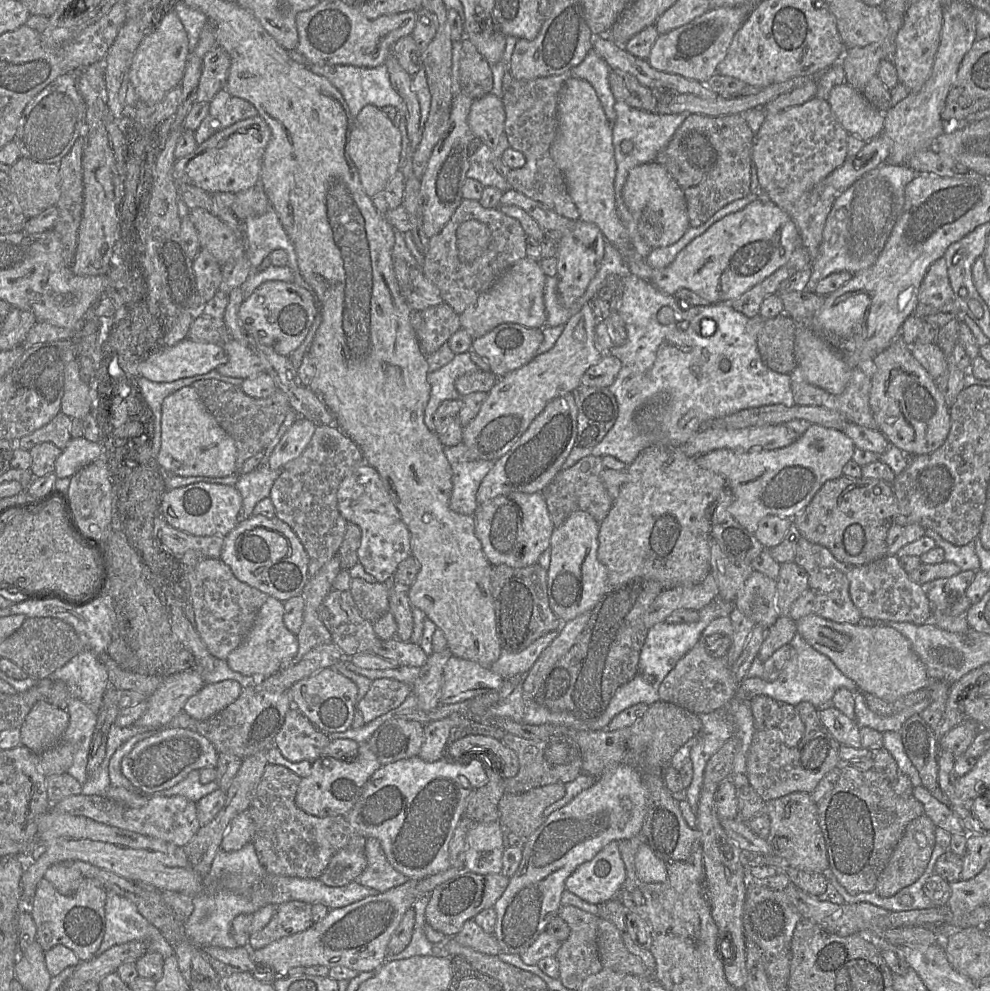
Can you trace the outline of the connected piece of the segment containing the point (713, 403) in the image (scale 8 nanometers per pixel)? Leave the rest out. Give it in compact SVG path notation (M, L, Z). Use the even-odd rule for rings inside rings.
M607 242L597 273L584 294L571 306L564 306L560 301L557 276L546 277L546 326L565 325L585 303L597 297L598 290L611 275L623 278L618 313L625 324L627 339L621 346L612 346L605 353L621 361L621 369L608 387L616 398L618 414L605 437L592 448L591 455L610 455L629 466L649 446L661 444L680 448L700 431L703 423L713 419L765 405L795 405L790 374L771 370L759 354L757 333L766 319L760 315L748 318L729 303L685 306L674 295L665 294L650 282L630 274L620 252ZM662 307L673 310L677 323L660 324L657 313ZM704 319L713 320L716 324L714 332L708 336L701 334L701 321ZM652 397L663 398L667 411L656 405L652 405L653 417L640 411Z

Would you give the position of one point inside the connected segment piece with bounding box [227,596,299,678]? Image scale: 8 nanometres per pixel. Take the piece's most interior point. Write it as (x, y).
(269, 643)

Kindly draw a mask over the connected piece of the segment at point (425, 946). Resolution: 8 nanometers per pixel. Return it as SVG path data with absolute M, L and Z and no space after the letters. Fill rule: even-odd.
M430 896L417 899L413 905L415 911L415 924L413 934L408 946L400 953L394 955L387 954L387 961L396 961L411 958L414 956L434 956L440 958L450 957L446 948L446 941L431 943L425 935L425 910Z

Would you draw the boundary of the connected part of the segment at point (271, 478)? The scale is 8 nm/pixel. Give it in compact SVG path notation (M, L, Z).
M269 465L257 467L247 474L233 474L227 477L183 477L172 474L167 483L167 489L181 488L198 482L217 483L235 486L243 499L243 519L253 515L254 508L263 499L270 497L271 489L281 470L273 470Z

